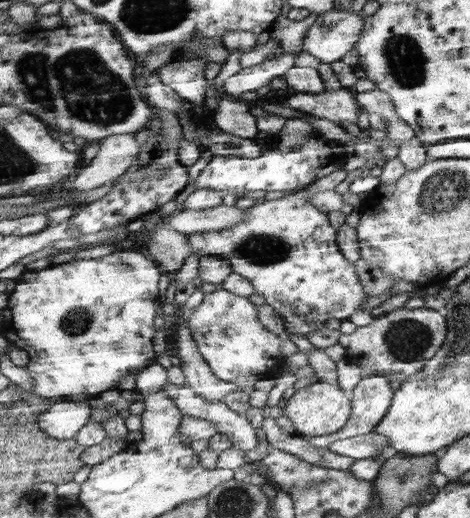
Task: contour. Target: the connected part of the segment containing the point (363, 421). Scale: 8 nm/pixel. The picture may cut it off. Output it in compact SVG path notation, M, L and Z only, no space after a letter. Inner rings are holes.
M377 374L365 376L357 388L354 388L353 393L350 421L339 432L307 438L311 444L329 449L336 440L353 438L375 431L377 425L389 412L396 390L385 375Z

